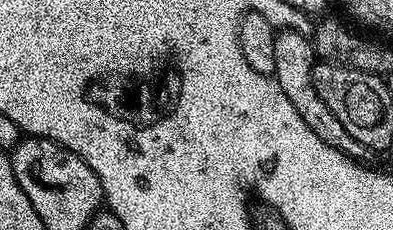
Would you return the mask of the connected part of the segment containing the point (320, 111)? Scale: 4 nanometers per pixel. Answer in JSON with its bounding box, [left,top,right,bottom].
[274,30,366,160]

